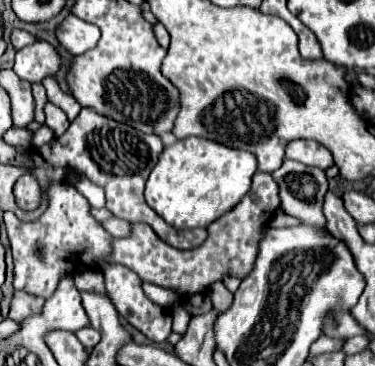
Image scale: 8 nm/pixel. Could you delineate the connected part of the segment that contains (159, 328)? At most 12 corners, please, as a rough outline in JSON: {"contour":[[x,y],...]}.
{"contour":[[106,264],[110,302],[152,342],[172,332],[170,310],[144,296],[142,282],[120,264]]}

